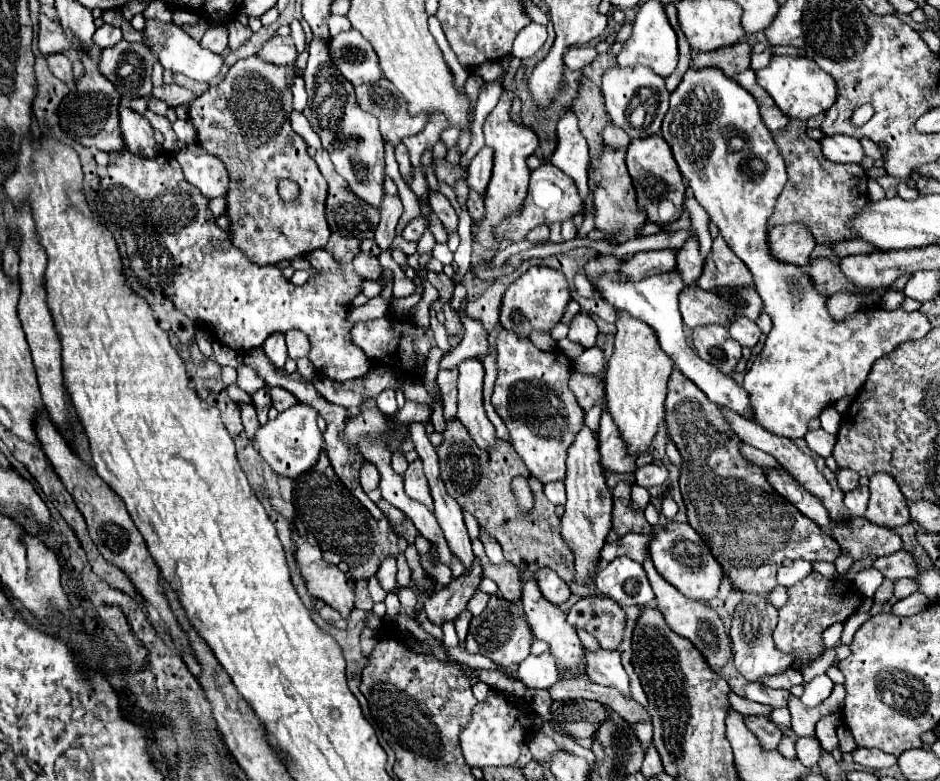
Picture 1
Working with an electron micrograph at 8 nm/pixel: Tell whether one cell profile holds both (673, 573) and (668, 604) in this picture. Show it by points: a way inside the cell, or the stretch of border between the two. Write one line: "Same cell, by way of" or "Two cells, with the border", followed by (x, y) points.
Two cells, with the border (649, 557), (653, 561), (657, 572), (669, 584), (675, 586), (681, 594), (687, 596), (688, 599), (706, 603)

